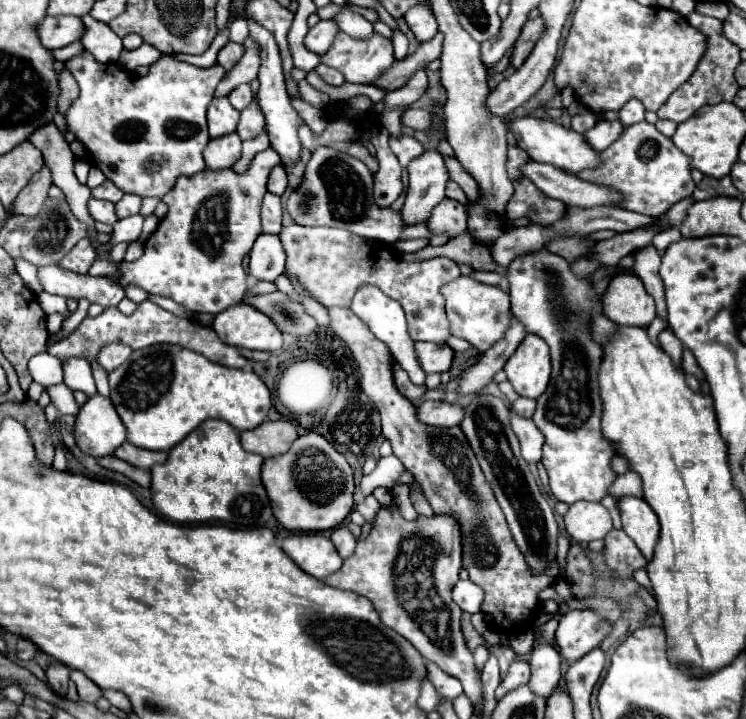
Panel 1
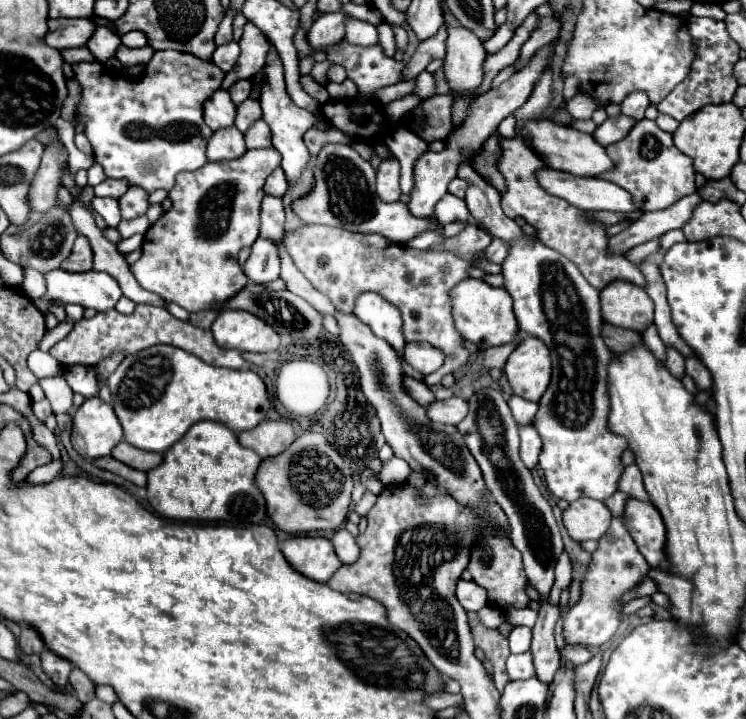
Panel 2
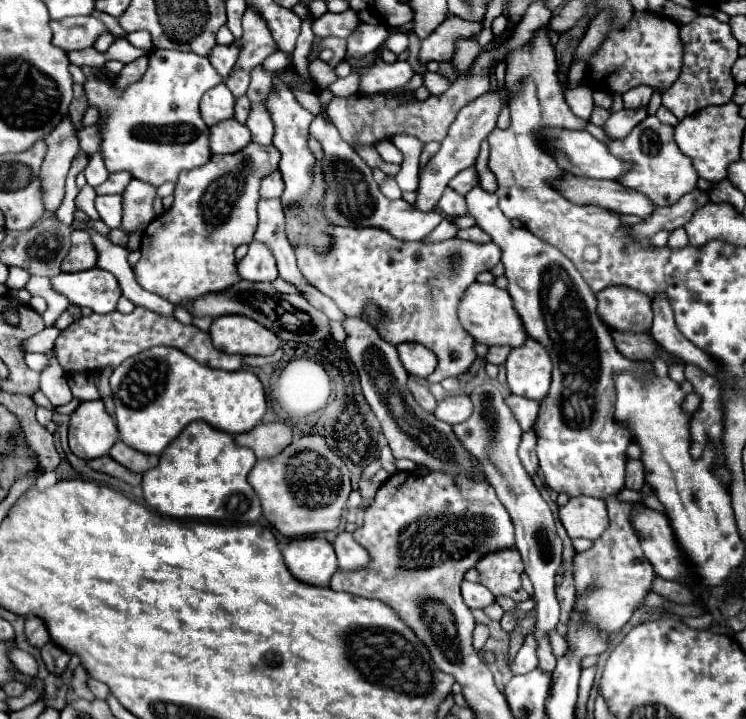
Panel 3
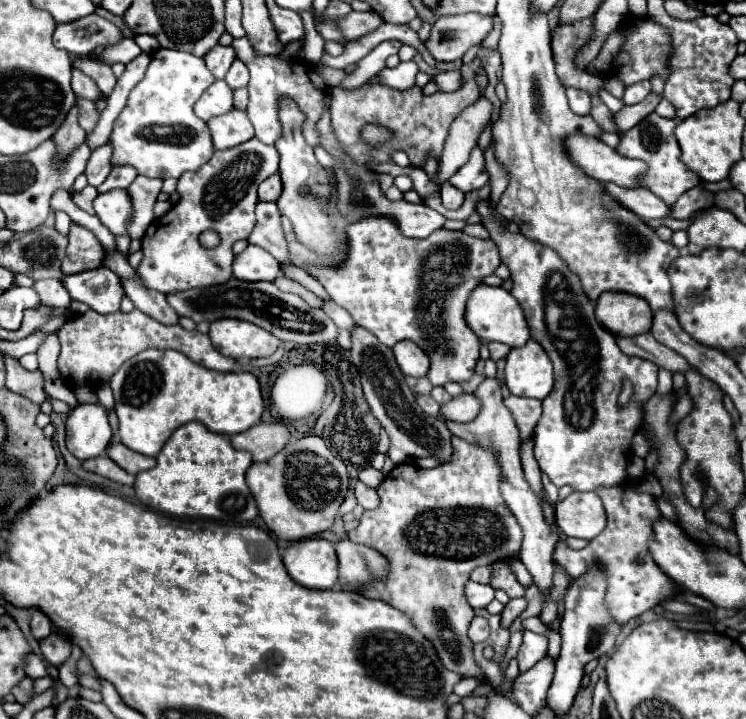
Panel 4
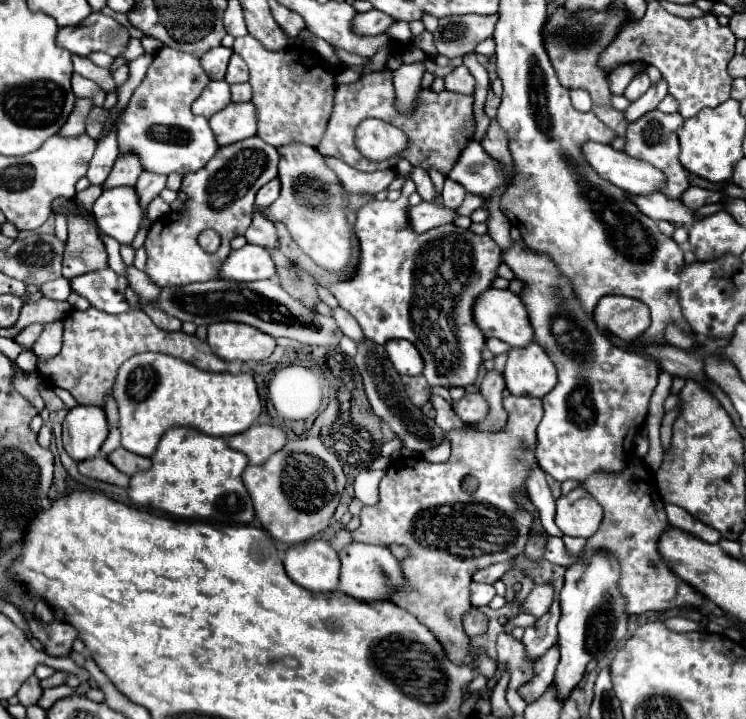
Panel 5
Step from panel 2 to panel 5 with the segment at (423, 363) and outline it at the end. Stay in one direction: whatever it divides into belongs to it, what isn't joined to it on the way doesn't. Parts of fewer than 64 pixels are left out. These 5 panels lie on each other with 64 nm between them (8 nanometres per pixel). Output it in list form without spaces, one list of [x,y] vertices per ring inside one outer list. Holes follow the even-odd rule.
[[[390,340],[388,344],[384,344],[384,350],[398,374],[410,374],[410,376],[422,374],[424,368],[422,358],[408,340]]]

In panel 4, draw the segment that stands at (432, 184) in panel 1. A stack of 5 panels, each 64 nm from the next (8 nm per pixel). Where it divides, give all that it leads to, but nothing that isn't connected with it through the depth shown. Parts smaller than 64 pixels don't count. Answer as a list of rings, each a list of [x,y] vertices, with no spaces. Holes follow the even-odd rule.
[[[482,96],[456,118],[438,164],[438,178],[434,180],[438,186],[442,186],[452,172],[456,172],[468,160],[468,154],[476,146],[476,140],[484,124],[490,120],[490,114],[492,104]]]

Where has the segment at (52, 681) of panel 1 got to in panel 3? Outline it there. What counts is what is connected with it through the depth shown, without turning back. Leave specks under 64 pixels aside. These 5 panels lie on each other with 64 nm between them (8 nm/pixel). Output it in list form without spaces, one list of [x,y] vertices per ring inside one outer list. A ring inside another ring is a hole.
[[[48,642],[42,646],[42,660],[50,672],[56,672],[60,676],[70,662],[70,654],[60,646],[56,646],[54,642]]]

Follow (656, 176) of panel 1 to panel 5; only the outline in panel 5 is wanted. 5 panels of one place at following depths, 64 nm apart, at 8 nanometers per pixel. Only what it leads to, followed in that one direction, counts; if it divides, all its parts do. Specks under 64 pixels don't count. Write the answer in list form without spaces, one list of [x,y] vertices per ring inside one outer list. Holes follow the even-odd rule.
[[[652,110],[648,114],[644,114],[640,120],[632,122],[626,130],[626,148],[624,152],[628,152],[630,156],[636,156],[640,160],[650,162],[652,166],[656,166],[658,170],[662,170],[668,178],[668,182],[664,184],[664,188],[660,190],[662,194],[666,194],[668,198],[680,198],[682,192],[690,186],[688,184],[688,174],[682,168],[678,154],[680,154],[680,144],[678,144],[678,128],[684,124],[684,118],[674,112],[674,114],[664,114],[660,110]]]

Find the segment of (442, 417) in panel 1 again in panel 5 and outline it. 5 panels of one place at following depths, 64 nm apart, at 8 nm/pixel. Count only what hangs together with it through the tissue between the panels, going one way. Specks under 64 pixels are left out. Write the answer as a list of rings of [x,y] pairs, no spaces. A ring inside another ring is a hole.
[[[468,392],[460,402],[452,404],[456,414],[462,418],[462,422],[478,424],[488,416],[488,402],[480,392]]]

